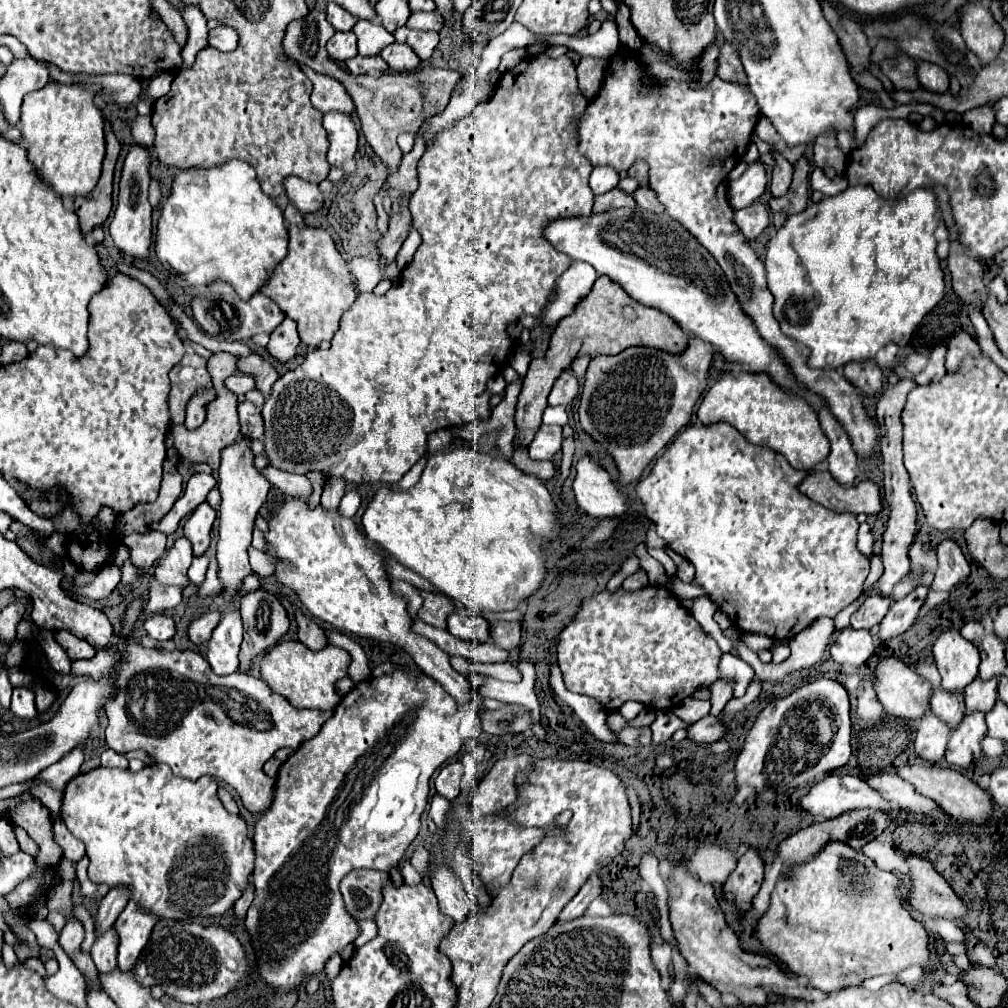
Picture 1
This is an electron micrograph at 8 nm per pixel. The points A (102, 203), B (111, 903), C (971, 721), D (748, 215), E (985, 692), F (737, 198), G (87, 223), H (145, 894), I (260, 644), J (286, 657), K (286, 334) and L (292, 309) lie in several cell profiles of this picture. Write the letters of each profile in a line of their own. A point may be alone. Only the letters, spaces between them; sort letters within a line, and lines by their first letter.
A G
B
C
D
E
F
H
I
J
K
L

